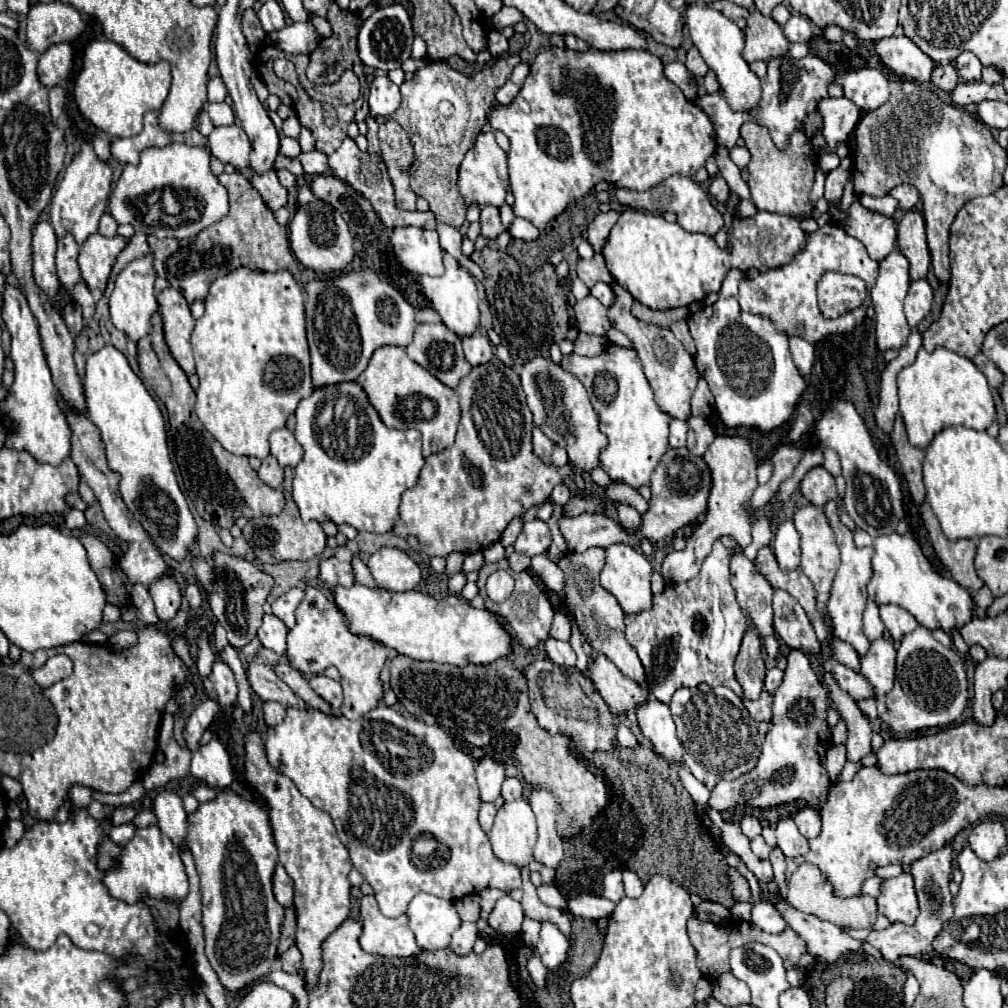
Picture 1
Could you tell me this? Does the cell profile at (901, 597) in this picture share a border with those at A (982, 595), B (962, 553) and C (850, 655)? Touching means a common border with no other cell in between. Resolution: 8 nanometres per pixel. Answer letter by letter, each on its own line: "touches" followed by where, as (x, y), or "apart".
A: touches (973, 603)
B: touches (958, 584)
C: apart

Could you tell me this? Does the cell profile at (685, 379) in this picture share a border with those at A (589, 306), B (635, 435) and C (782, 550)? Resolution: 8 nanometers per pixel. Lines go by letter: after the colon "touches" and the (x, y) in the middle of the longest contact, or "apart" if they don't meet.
A: touches (609, 318)
B: touches (650, 385)
C: apart

